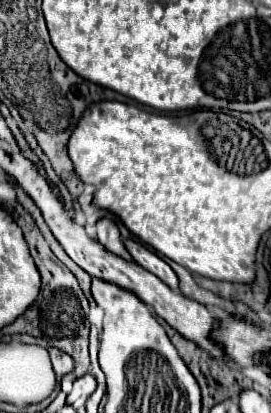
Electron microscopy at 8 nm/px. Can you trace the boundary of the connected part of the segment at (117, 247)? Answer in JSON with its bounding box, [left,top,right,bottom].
[96,217,132,261]

